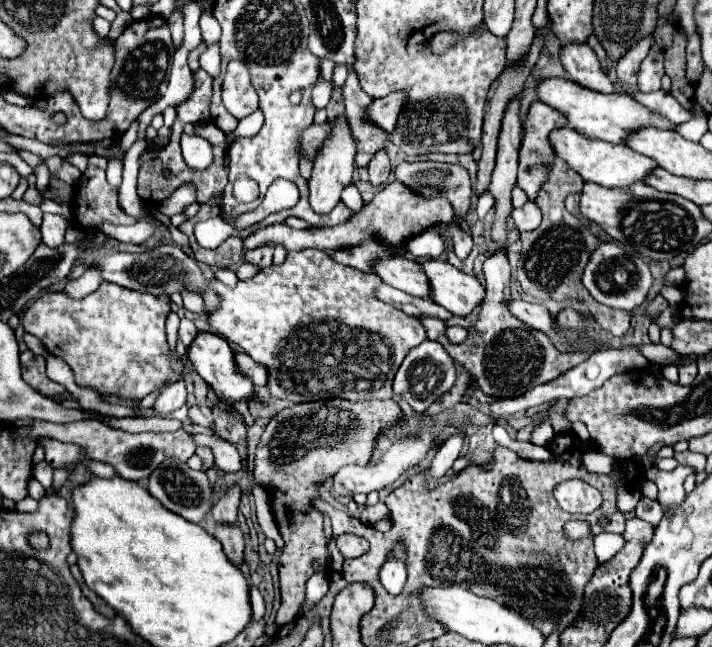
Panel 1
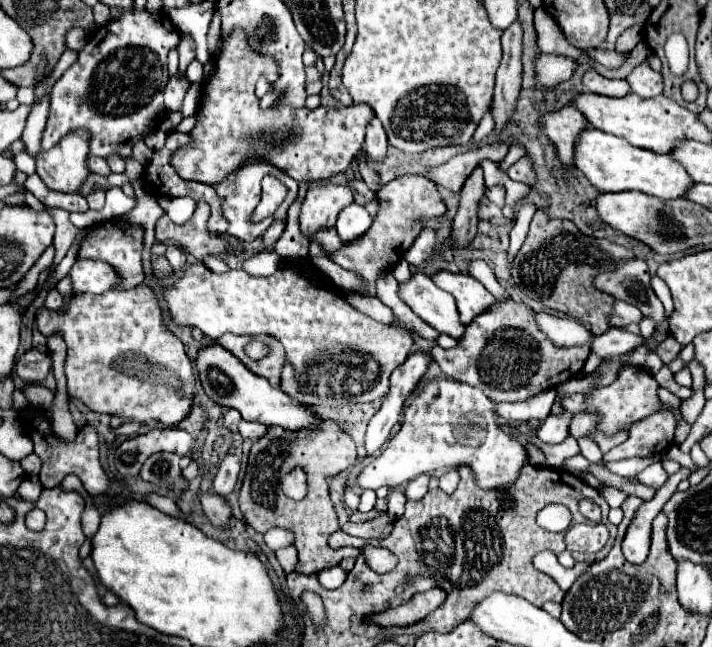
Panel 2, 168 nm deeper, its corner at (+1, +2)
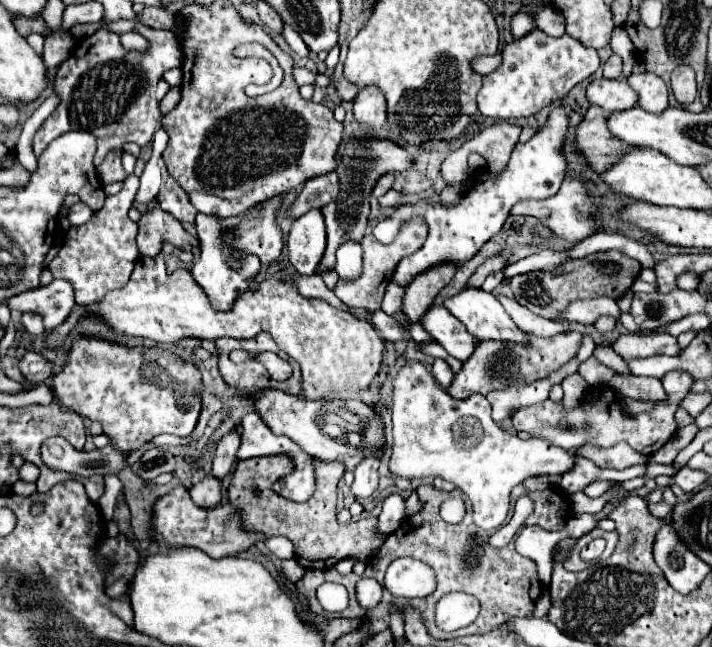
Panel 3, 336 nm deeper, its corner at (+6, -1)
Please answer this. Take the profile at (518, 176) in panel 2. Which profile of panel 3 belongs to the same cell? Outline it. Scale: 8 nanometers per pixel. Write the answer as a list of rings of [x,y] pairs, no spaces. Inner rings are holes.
[[[556,107],[550,113],[550,119],[540,133],[536,133],[530,141],[518,143],[514,147],[504,173],[498,179],[490,179],[484,171],[480,175],[476,175],[470,191],[466,195],[462,195],[458,205],[444,207],[444,205],[440,205],[440,201],[426,199],[426,201],[418,201],[414,205],[402,205],[400,209],[396,209],[396,213],[392,217],[380,221],[372,231],[376,239],[394,239],[400,225],[404,225],[404,221],[410,221],[412,217],[422,217],[428,225],[426,243],[416,253],[404,257],[398,263],[392,281],[396,281],[400,285],[408,285],[418,273],[422,273],[428,267],[438,265],[442,261],[452,261],[458,265],[466,263],[472,255],[478,253],[478,249],[490,237],[494,237],[502,229],[502,225],[508,217],[508,211],[512,209],[514,203],[518,203],[522,199],[548,199],[554,193],[558,193],[558,189],[564,181],[564,169],[566,169],[566,161],[560,153],[566,129],[568,129],[568,115],[562,107]]]

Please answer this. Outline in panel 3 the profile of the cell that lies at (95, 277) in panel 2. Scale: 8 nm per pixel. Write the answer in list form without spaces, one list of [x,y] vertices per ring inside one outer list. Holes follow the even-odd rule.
[[[54,279],[50,285],[24,291],[16,297],[10,297],[6,303],[12,311],[38,311],[40,315],[44,315],[46,329],[62,325],[76,305],[72,283],[66,279]]]

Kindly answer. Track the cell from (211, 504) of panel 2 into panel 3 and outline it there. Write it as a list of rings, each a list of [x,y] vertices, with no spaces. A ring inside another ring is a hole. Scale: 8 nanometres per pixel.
[[[212,475],[206,477],[204,481],[200,481],[198,485],[194,485],[190,489],[190,497],[198,507],[216,507],[220,505],[220,481],[214,479]]]

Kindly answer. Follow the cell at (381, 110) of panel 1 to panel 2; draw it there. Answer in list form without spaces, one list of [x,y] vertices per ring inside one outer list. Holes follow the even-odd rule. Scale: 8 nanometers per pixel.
[[[233,30],[227,38],[227,42],[219,44],[219,52],[215,54],[217,64],[215,72],[207,78],[207,82],[201,84],[201,98],[199,98],[199,108],[195,112],[195,128],[189,132],[191,144],[181,146],[173,160],[171,166],[183,180],[191,182],[201,182],[201,184],[211,184],[217,186],[223,182],[243,160],[251,160],[251,156],[263,156],[263,160],[271,160],[275,168],[289,172],[289,176],[297,182],[317,182],[331,178],[339,172],[345,172],[359,150],[363,148],[365,142],[365,126],[371,120],[373,112],[367,104],[357,104],[357,106],[319,106],[315,110],[309,108],[267,108],[263,110],[259,106],[259,98],[255,96],[255,82],[259,74],[267,79],[270,84],[274,84],[279,78],[279,70],[275,68],[275,60],[269,56],[259,56],[243,30]]]

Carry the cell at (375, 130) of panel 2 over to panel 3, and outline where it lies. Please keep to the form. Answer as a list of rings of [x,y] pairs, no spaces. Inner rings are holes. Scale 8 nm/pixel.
[[[366,87],[366,91],[360,91],[360,95],[354,101],[354,117],[360,125],[366,125],[370,129],[384,127],[386,123],[386,101],[374,87]]]

